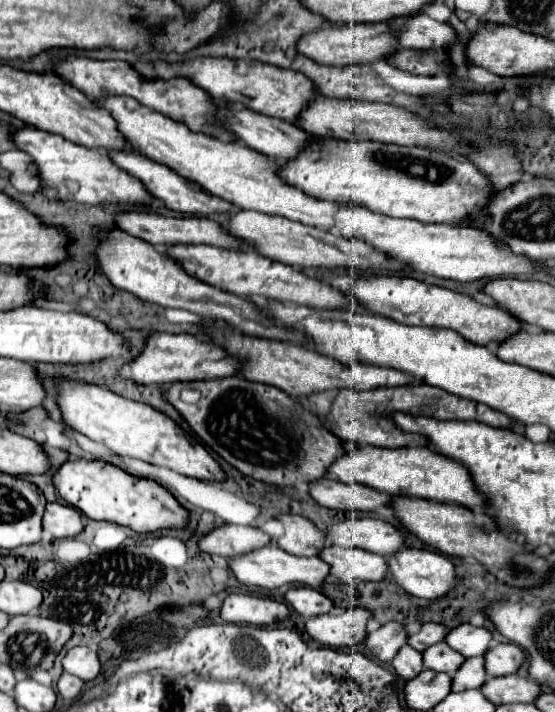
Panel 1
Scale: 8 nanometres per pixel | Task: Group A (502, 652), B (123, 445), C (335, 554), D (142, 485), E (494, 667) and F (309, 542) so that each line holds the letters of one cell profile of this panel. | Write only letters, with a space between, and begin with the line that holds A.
A E
B
C
D
F

